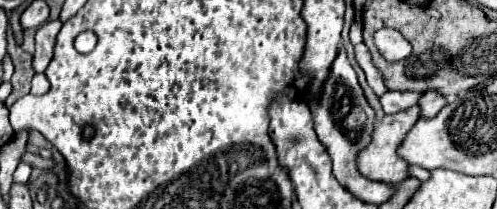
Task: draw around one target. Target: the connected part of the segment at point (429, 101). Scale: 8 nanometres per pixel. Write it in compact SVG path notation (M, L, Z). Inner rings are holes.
M424 92L422 98L418 100L418 108L420 108L420 116L422 118L430 118L430 116L436 116L442 106L446 104L444 96L438 96L438 92Z

